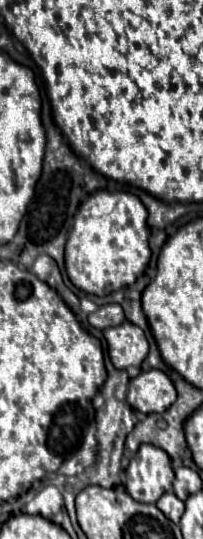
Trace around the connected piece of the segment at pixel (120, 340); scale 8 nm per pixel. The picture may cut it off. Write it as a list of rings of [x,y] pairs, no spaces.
[[[124,321],[118,327],[108,327],[104,331],[108,341],[108,355],[116,369],[126,369],[130,365],[140,367],[148,355],[148,341],[144,331],[130,321]]]

